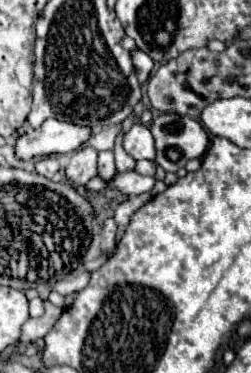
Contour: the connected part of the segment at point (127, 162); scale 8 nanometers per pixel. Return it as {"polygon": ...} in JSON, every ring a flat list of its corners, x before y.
{"polygon":[[120,132,115,140,114,156,116,156,116,170,118,172,126,172,126,170,136,168,136,160,132,156,128,156,123,148,123,138,124,133]]}

